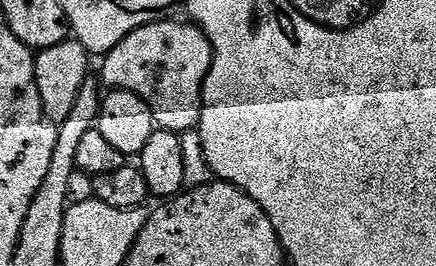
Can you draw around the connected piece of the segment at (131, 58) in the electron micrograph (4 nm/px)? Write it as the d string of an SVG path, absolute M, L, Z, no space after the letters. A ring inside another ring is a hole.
M163 21L136 27L101 60L107 88L139 95L161 130L193 132L202 112L202 83L214 60L214 51L203 32L185 21Z

